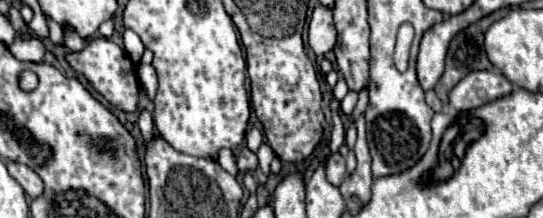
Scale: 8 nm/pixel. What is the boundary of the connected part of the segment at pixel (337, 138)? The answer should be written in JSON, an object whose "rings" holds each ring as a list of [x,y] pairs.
{"rings":[[[333,107],[333,135],[331,135],[331,143],[329,143],[329,155],[333,155],[343,145],[343,141],[345,141],[345,129],[343,129],[337,109]]]}

